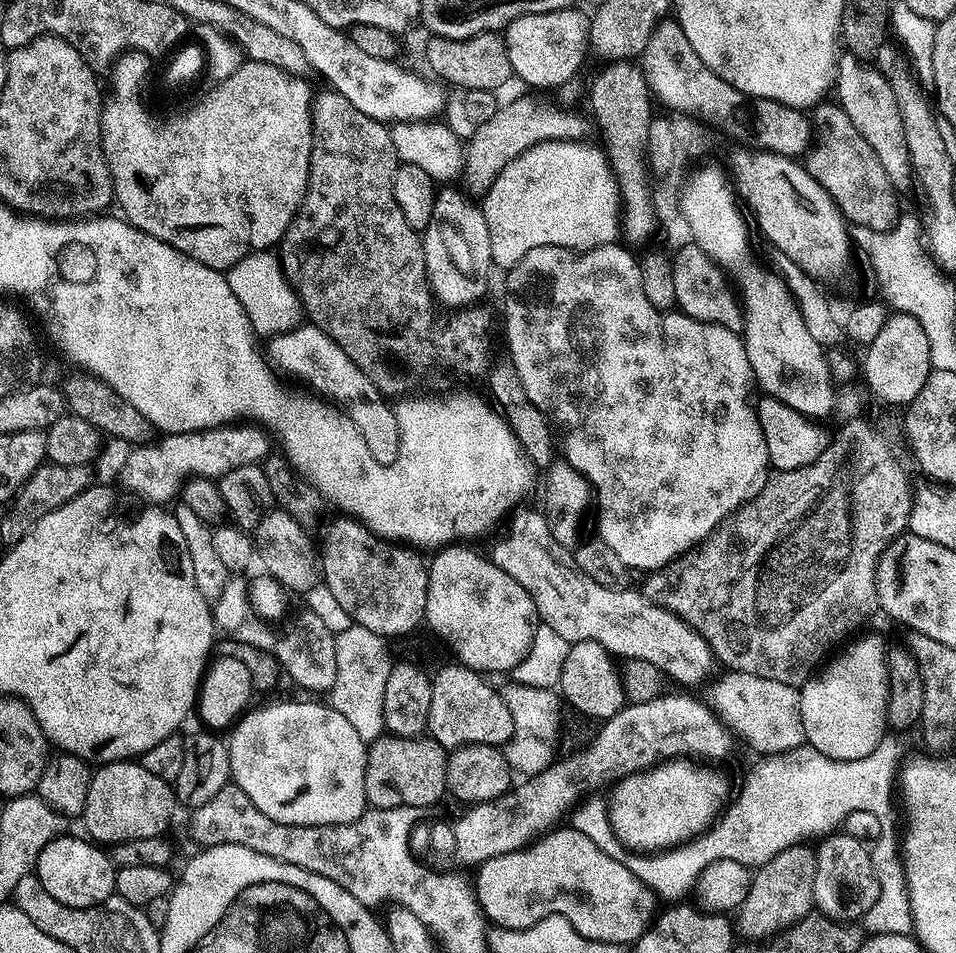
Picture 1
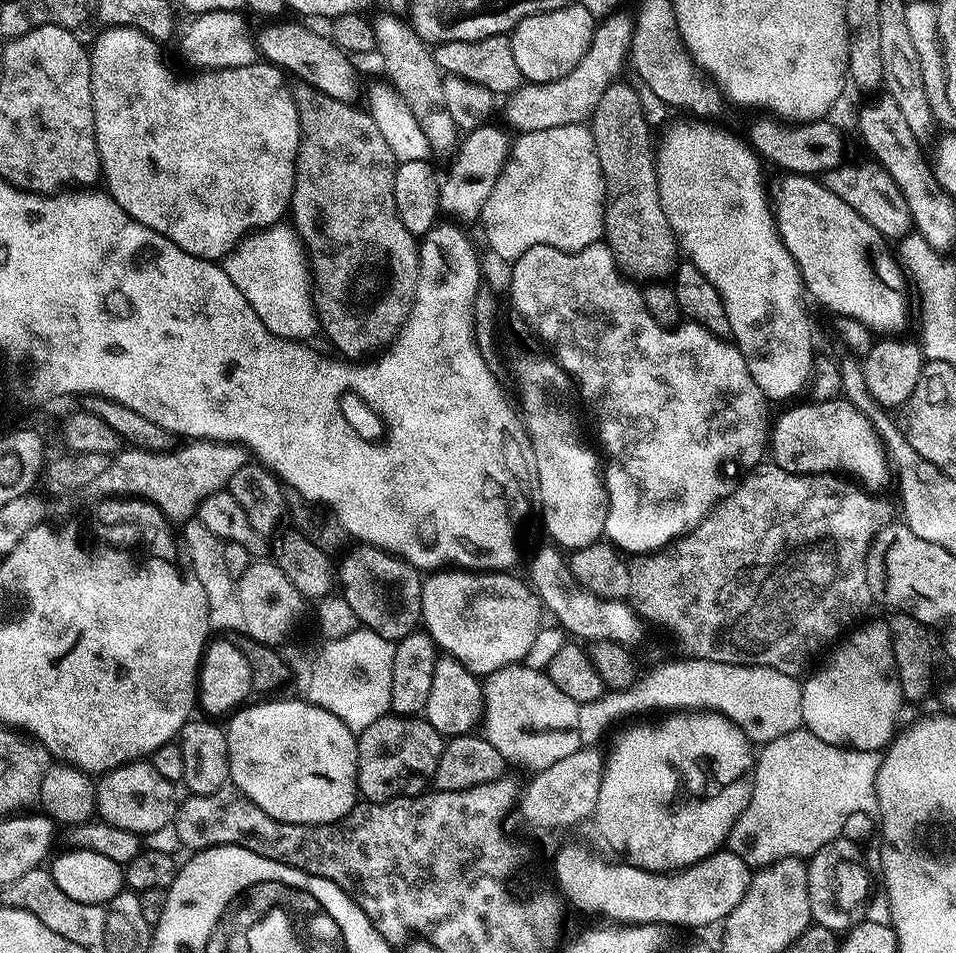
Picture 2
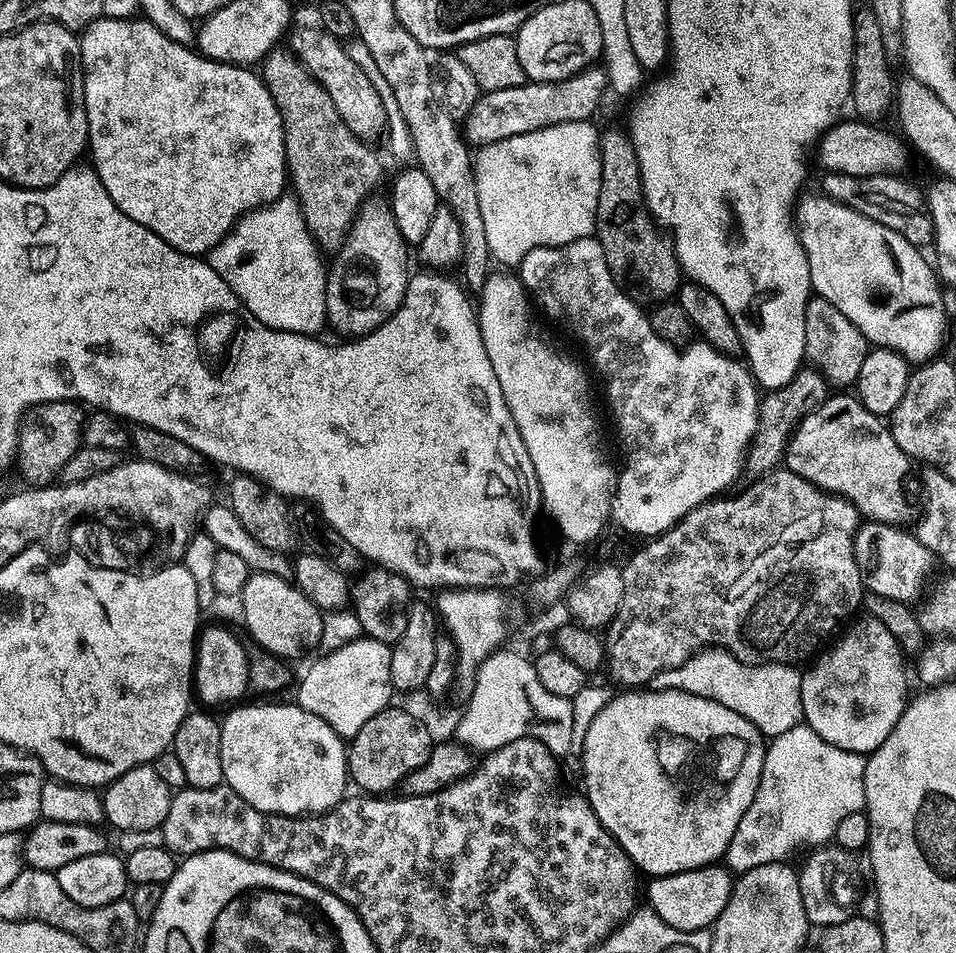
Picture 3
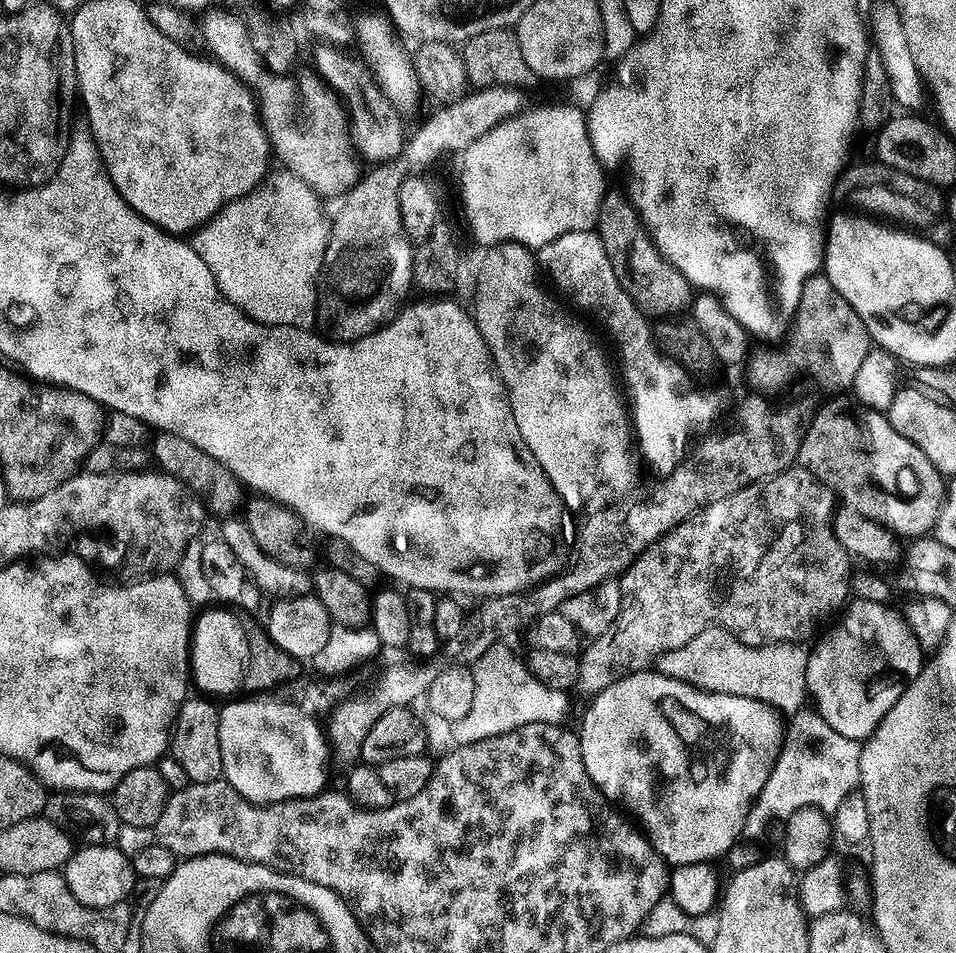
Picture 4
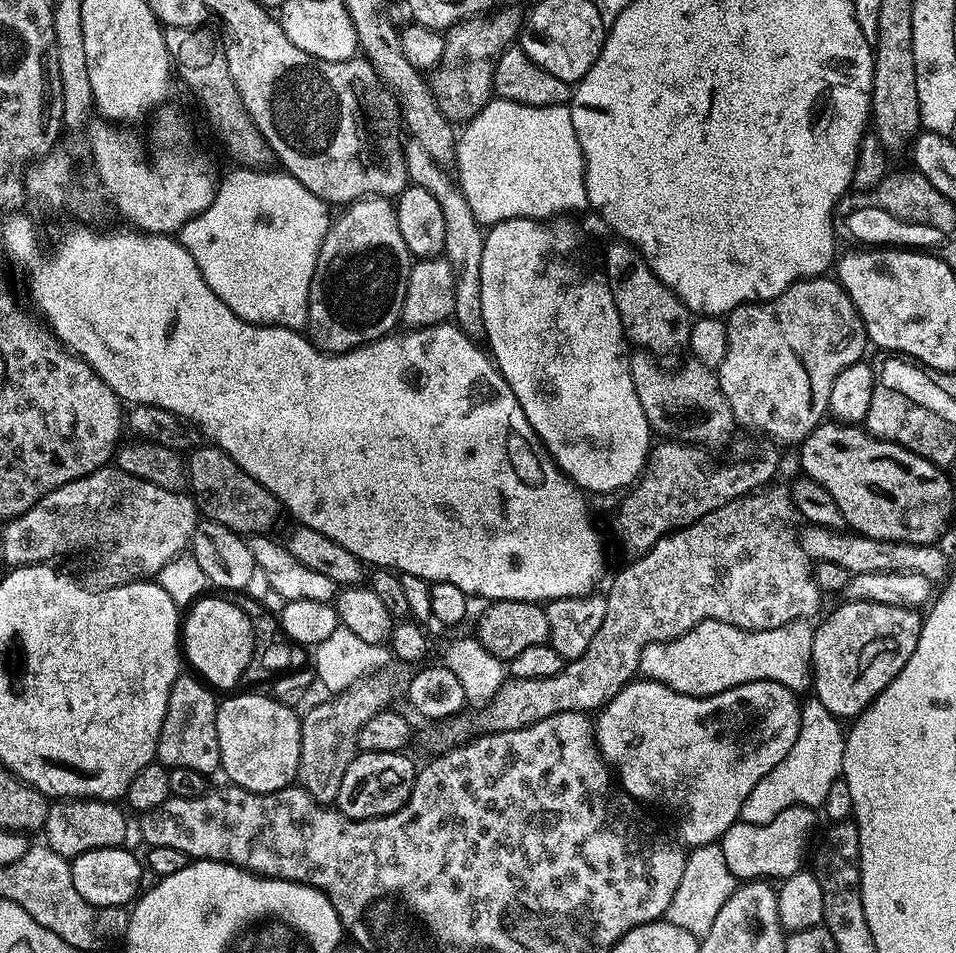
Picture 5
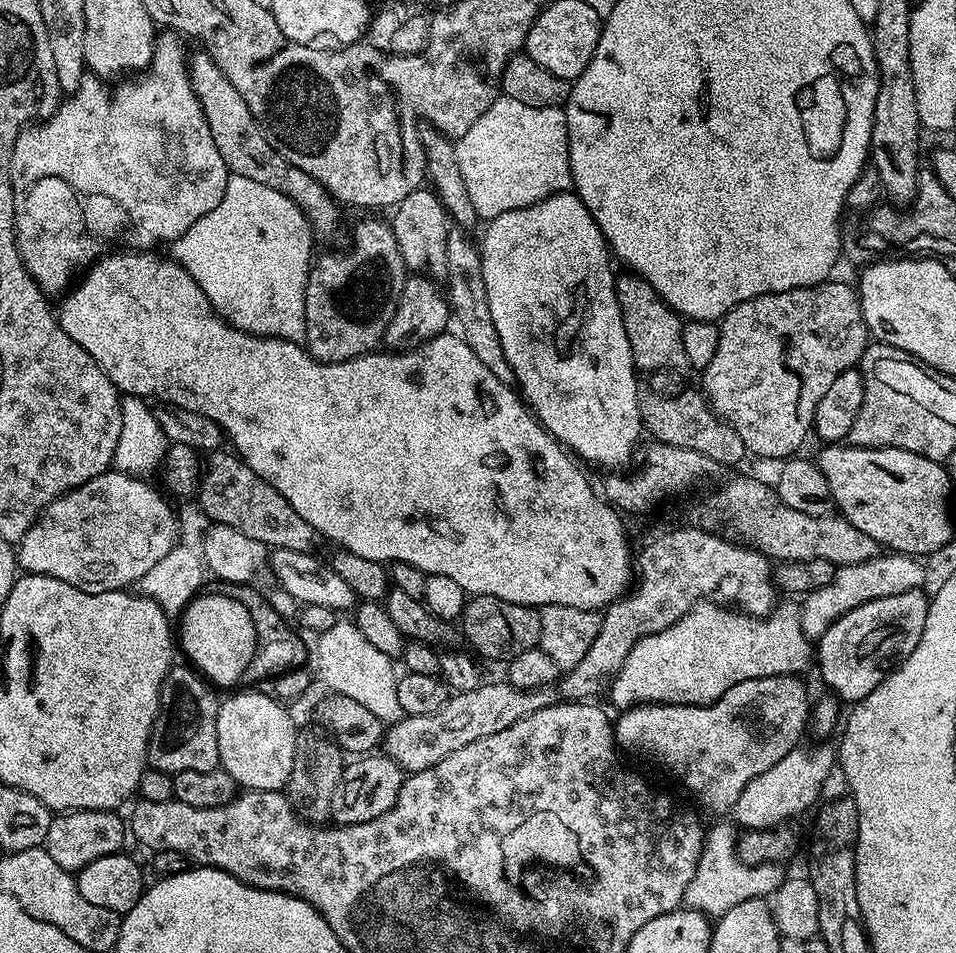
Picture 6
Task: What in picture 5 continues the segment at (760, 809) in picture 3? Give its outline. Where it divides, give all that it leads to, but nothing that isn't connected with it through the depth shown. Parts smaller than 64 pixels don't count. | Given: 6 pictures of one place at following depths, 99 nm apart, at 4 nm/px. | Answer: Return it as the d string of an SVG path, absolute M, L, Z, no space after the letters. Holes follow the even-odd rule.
M809 698L800 708L800 729L796 732L796 741L787 745L784 757L774 766L774 770L763 773L760 788L772 801L769 813L775 814L782 807L781 802L823 802L830 794L830 786L841 779L844 770L845 729L840 729L841 721L822 702Z

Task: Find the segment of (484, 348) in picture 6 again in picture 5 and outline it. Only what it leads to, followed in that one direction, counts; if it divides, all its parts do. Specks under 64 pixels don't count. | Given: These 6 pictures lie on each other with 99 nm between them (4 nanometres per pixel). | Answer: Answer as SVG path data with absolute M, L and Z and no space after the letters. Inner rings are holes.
M409 139L408 145L402 151L402 168L411 183L422 186L422 190L430 190L442 209L442 219L446 225L446 242L443 257L450 262L456 275L456 289L454 290L454 323L467 336L480 338L484 336L482 322L482 246L486 235L485 229L474 218L474 210L470 210L470 202L466 202L464 191L460 189L455 179L448 177L449 169L435 161L418 144Z

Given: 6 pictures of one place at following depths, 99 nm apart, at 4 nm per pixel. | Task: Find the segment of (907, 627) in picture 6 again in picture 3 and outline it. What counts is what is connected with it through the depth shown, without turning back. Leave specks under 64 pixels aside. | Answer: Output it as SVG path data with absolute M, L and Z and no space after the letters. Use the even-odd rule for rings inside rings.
M863 619L855 621L857 624L817 662L816 668L801 675L800 693L803 723L842 750L871 754L894 730L910 691L904 673L906 656L894 634L882 622Z

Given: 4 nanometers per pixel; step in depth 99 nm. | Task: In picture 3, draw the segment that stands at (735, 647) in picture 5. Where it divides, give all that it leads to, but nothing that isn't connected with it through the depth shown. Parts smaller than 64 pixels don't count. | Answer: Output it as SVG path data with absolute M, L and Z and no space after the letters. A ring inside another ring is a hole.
M709 646L695 652L690 659L676 668L659 672L650 681L653 689L673 688L679 692L698 694L698 698L710 698L751 720L760 732L775 734L785 732L801 723L802 694L799 671L791 664L744 664L734 654L722 647Z

